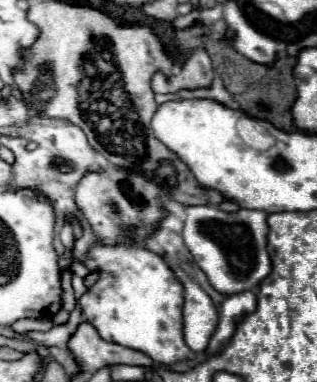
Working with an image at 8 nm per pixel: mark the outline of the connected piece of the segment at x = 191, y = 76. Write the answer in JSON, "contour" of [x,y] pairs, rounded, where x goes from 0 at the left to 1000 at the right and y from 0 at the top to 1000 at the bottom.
{"contour":[[[621,128],[609,144],[596,144],[565,196],[521,202],[508,186],[495,186],[476,207],[476,228],[489,243],[552,243],[584,228],[653,228],[666,223],[672,202],[678,191],[659,139],[647,128]]]}

